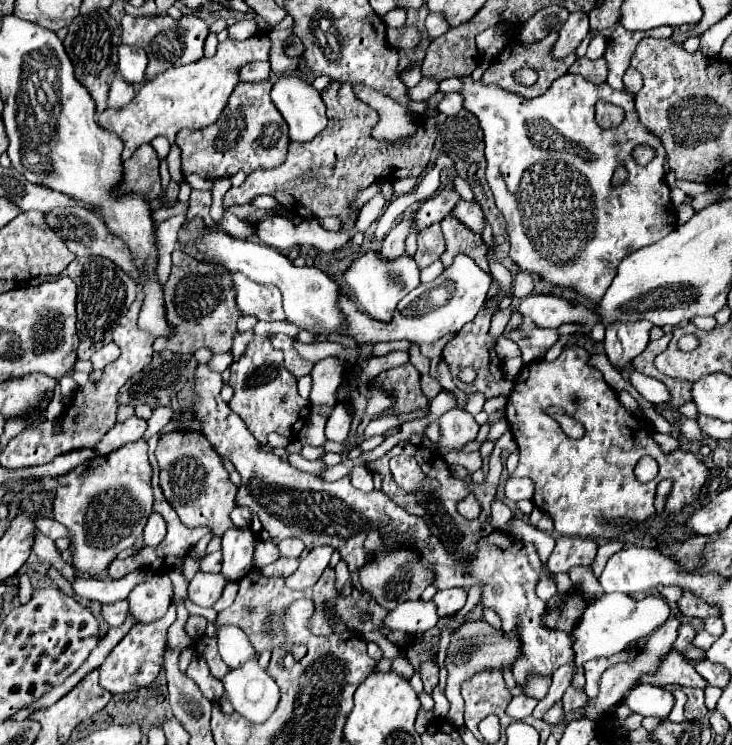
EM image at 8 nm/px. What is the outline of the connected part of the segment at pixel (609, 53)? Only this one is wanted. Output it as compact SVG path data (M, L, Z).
M615 25L609 33L607 33L607 51L605 51L605 61L609 67L609 75L607 75L607 83L613 89L623 89L623 73L629 67L629 61L635 53L635 45L639 45L639 41L643 37L671 37L673 29L671 27L655 27L651 31L627 31L621 25Z

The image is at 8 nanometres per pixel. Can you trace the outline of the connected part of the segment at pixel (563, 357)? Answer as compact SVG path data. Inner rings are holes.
M579 345L563 347L563 353L555 361L535 361L525 365L515 379L513 393L507 399L505 419L511 427L511 433L519 445L519 465L513 471L515 477L529 477L535 483L533 503L541 511L545 511L553 519L555 533L559 536L575 535L585 539L613 539L621 533L635 529L637 525L647 523L653 517L675 517L687 505L695 503L701 495L701 487L709 481L709 467L691 451L675 449L665 453L653 439L653 427L645 425L641 417L635 417L617 397L615 389L609 387L603 379L603 373L589 365L589 353ZM557 405L569 417L575 417L585 427L585 435L581 439L571 439L563 433L559 423L549 417L545 411ZM641 457L653 457L659 463L659 475L651 483L637 481L633 469ZM663 479L673 479L673 489L665 499L665 507L661 513L655 511L655 487Z

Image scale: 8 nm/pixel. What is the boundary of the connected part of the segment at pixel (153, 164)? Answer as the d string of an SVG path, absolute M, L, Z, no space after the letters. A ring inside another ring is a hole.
M151 145L139 147L133 157L123 163L123 189L127 193L143 193L155 199L161 193L159 181L159 157Z

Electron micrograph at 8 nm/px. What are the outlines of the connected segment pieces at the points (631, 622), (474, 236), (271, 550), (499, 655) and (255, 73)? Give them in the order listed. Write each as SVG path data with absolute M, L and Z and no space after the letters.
M609 593L601 599L593 601L585 607L581 619L571 629L569 637L573 639L573 649L577 653L575 663L583 665L589 659L595 657L611 657L619 651L623 651L629 643L639 641L641 637L649 637L663 621L669 617L669 605L663 597L645 597L645 599L633 599L623 593Z
M447 215L441 221L441 229L443 229L443 235L445 235L445 243L447 243L447 249L441 255L441 261L443 261L445 267L449 267L453 257L463 251L463 253L469 253L489 273L489 263L487 263L487 257L485 257L487 245L481 239L479 233L473 233L461 221L455 221L455 217L451 217L451 215Z
M257 541L257 547L255 547L255 553L253 553L253 565L257 569L273 563L279 559L279 551L277 551L277 545L271 543L271 541Z
M485 619L479 621L465 621L461 627L457 627L451 633L451 643L447 647L447 655L443 661L443 667L447 669L447 689L445 695L450 703L450 708L446 716L453 726L460 727L464 724L464 700L460 693L461 683L469 677L473 677L475 673L487 671L487 669L511 669L511 665L515 663L515 657L519 657L519 639L517 639L517 629L513 629L511 633L503 633L501 629L497 631L495 627L491 627Z
M255 61L241 69L241 81L263 81L269 79L269 73L271 73L269 61Z

